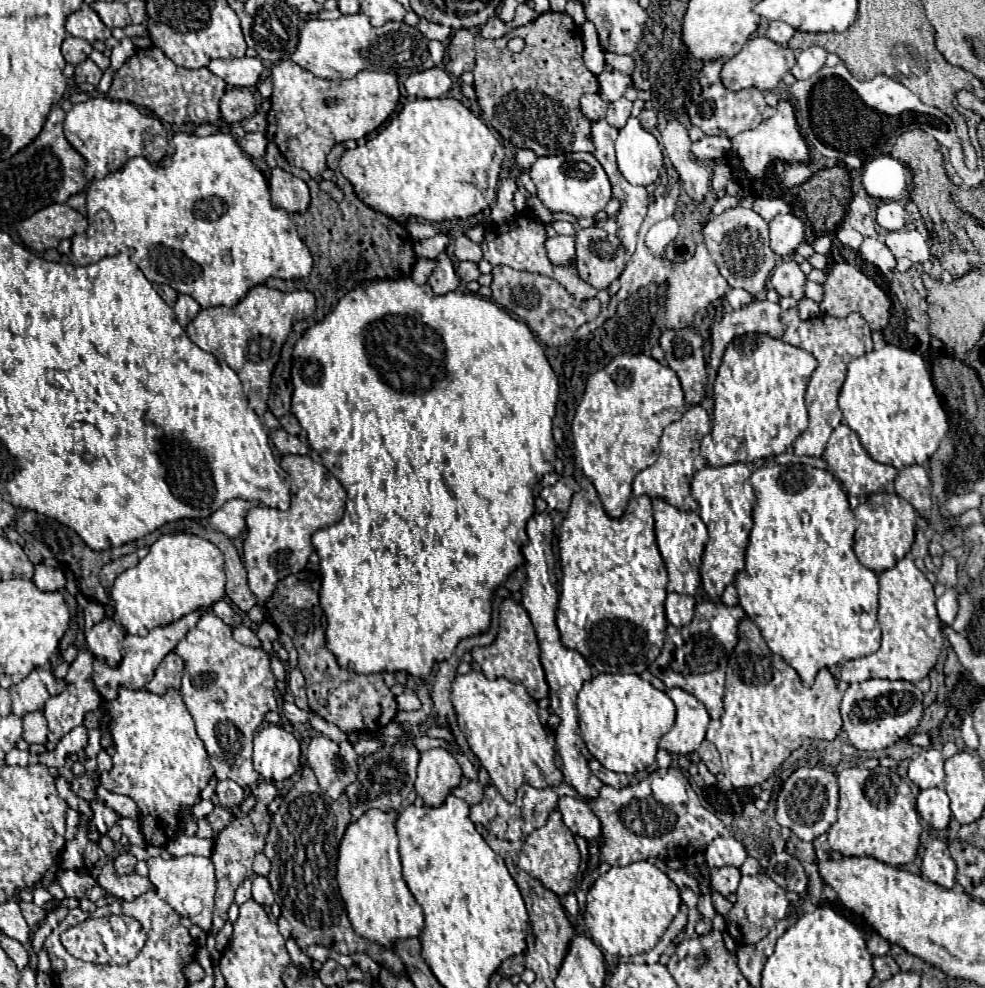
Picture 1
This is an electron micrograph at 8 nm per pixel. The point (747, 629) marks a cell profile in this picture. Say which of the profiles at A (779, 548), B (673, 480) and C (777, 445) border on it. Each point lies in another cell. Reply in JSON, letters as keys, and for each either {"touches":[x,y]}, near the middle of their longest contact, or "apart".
{"A":{"touches":[783,658]},"B":"apart","C":"apart"}

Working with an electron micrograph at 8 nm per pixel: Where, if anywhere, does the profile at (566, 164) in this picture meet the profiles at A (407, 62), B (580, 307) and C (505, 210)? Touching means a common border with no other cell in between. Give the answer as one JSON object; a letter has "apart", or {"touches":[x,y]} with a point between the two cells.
{"A":"apart","B":"apart","C":"apart"}

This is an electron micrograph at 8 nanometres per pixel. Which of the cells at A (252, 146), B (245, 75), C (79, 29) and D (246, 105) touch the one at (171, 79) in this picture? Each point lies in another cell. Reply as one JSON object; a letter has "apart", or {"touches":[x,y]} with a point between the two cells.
{"A":"apart","B":{"touches":[218,76]},"C":"apart","D":{"touches":[219,102]}}

